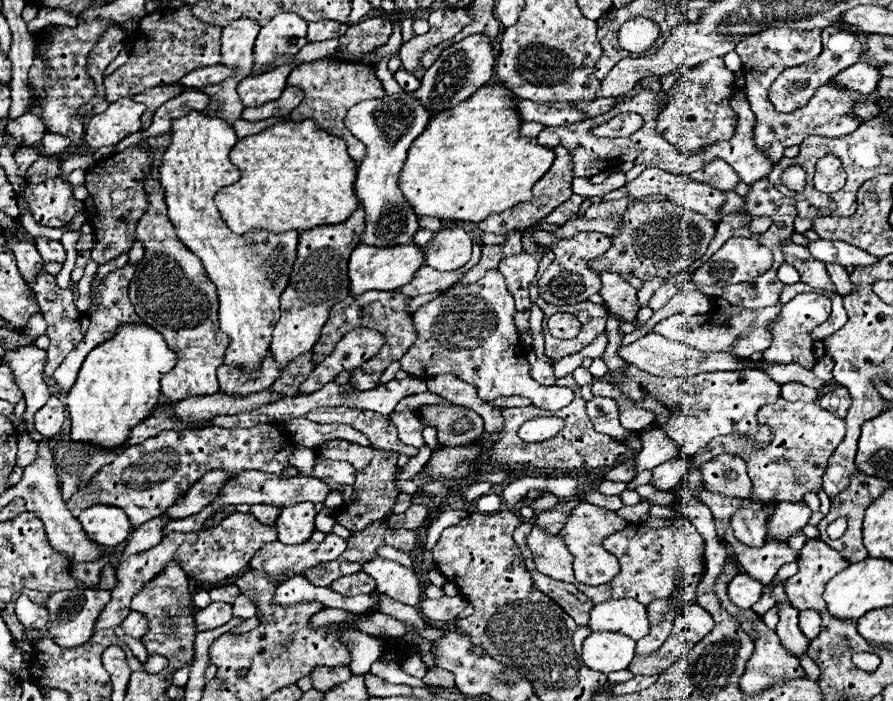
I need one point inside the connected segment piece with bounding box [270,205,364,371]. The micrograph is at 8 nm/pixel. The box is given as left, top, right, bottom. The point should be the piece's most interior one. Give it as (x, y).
(318, 281)

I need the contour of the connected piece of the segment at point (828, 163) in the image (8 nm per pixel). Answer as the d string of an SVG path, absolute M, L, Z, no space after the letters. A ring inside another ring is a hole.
M834 155L822 157L816 165L816 175L814 175L816 189L824 193L834 193L842 189L844 183L846 183L846 171L842 169L842 163L838 163Z

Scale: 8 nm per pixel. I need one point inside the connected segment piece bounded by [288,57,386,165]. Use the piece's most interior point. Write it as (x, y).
(331, 87)

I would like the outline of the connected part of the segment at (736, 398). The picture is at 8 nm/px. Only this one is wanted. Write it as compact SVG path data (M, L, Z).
M628 363L624 371L616 371L612 377L614 375L614 387L618 387L636 407L652 411L654 423L678 443L680 456L686 459L694 457L694 453L718 435L736 433L752 437L758 447L772 440L770 429L759 425L756 415L764 405L778 401L780 385L762 371L716 371L700 373L696 377L656 377Z

